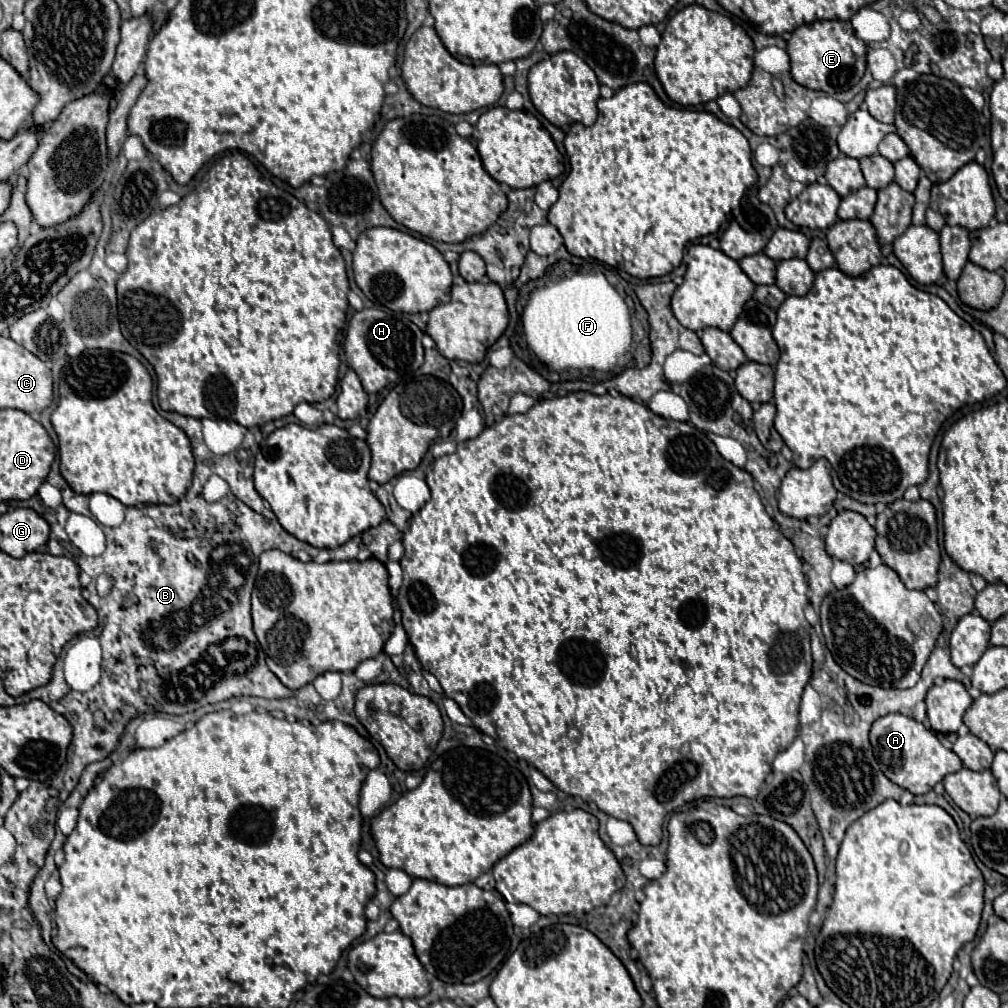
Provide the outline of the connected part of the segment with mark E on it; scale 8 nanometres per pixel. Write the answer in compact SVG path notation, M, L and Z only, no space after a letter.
M814 21L798 27L788 41L790 75L802 87L836 95L854 87L866 69L866 43L856 37L850 21Z

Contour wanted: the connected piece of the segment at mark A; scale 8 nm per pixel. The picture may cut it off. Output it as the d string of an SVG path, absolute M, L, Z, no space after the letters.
M890 713L890 715L880 717L872 725L870 743L872 743L874 757L880 763L882 773L890 781L900 785L902 789L908 789L914 795L928 793L946 775L962 769L962 761L958 759L958 755L946 749L930 729L926 729L922 723L910 717L904 717L900 713Z

